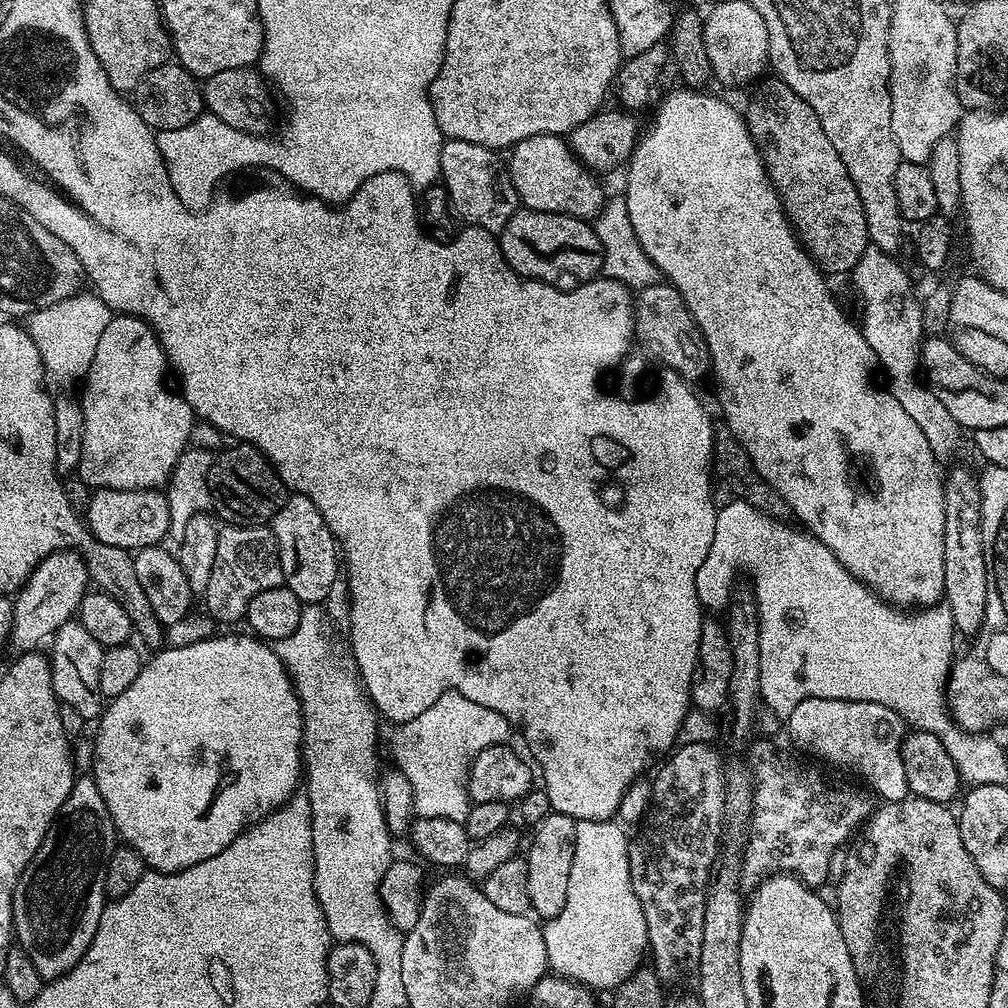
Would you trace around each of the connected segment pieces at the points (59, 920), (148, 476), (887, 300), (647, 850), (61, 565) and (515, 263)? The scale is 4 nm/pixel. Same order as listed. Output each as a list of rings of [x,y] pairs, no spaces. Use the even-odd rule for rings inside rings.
[[[81,775],[72,785],[66,802],[62,802],[42,846],[38,846],[12,895],[15,943],[26,950],[26,954],[30,954],[30,962],[34,962],[35,969],[44,981],[51,982],[65,976],[80,961],[82,954],[86,954],[104,913],[106,866],[110,854],[117,847],[118,833],[110,818],[110,810],[106,810],[106,802],[102,802],[102,794],[98,792],[98,786],[91,775]]]
[[[113,315],[110,326],[106,326],[98,342],[98,350],[94,350],[94,362],[88,375],[83,377],[84,397],[80,396],[78,400],[85,418],[78,475],[89,489],[160,490],[167,485],[179,456],[189,447],[194,425],[193,410],[183,395],[179,391],[171,392],[164,385],[167,372],[170,372],[168,355],[156,337],[156,331],[136,316]]]
[[[869,246],[851,270],[850,279],[856,283],[856,292],[864,307],[862,331],[866,342],[870,342],[870,350],[874,350],[877,365],[882,372],[884,368],[888,375],[888,391],[894,398],[898,398],[902,410],[910,414],[910,419],[920,427],[922,434],[926,434],[926,442],[930,442],[930,450],[937,461],[944,462],[959,450],[962,429],[958,422],[954,422],[954,418],[950,418],[946,406],[934,398],[931,388],[918,375],[921,371],[919,347],[926,336],[924,309],[921,297],[916,297],[912,289],[912,280],[907,270],[896,259],[893,253]]]
[[[680,744],[668,758],[669,760],[661,766],[660,773],[654,778],[651,777],[651,805],[642,823],[635,829],[636,836],[634,832],[628,846],[630,882],[634,886],[634,894],[638,894],[638,902],[646,918],[647,951],[650,953],[650,960],[652,956],[651,963],[657,974],[662,978],[674,975],[676,964],[695,965],[700,959],[702,922],[708,900],[708,885],[714,875],[714,865],[721,855],[720,827],[723,826],[726,817],[724,808],[726,767],[724,768],[723,762],[720,761],[720,752],[716,746]]]
[[[58,550],[54,554],[50,554],[47,556],[46,559],[39,564],[37,568],[35,568],[34,571],[31,572],[31,574],[28,576],[28,580],[24,584],[23,588],[19,589],[15,593],[14,596],[14,603],[12,606],[12,634],[10,637],[10,648],[13,648],[13,653],[16,654],[23,654],[25,652],[35,652],[37,651],[38,646],[40,646],[40,643],[47,641],[49,638],[55,636],[57,630],[63,625],[69,623],[79,613],[80,611],[80,603],[82,602],[82,598],[84,597],[85,592],[89,591],[90,588],[90,579],[88,577],[88,570],[87,566],[85,564],[85,557],[83,555],[76,553],[76,550]]]
[[[521,207],[498,233],[504,261],[526,280],[541,280],[563,292],[581,288],[601,275],[603,246],[587,219]]]

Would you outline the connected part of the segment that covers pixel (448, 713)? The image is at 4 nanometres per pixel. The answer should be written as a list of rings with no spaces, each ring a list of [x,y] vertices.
[[[444,692],[418,718],[399,725],[392,736],[392,756],[396,759],[399,775],[410,782],[414,790],[413,813],[419,818],[450,818],[463,824],[472,804],[468,799],[468,765],[486,746],[509,743],[508,720],[490,710],[470,702],[466,694]]]

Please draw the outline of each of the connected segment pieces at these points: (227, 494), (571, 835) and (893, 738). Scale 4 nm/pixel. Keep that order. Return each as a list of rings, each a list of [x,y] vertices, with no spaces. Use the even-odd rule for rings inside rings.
[[[243,442],[233,443],[233,448],[225,447],[215,453],[208,476],[209,494],[211,496],[211,507],[215,515],[224,524],[237,524],[238,526],[257,526],[267,525],[276,516],[276,511],[288,501],[289,491],[284,483],[280,481],[280,475],[272,464],[262,455],[253,444]]]
[[[551,811],[535,825],[533,832],[536,833],[532,836],[528,852],[526,848],[531,911],[537,917],[551,918],[559,914],[562,906],[566,906],[566,886],[570,886],[570,866],[574,866],[576,849],[576,821],[566,814]]]
[[[806,698],[794,706],[794,714],[786,718],[788,724],[788,736],[804,752],[817,756],[820,760],[829,760],[840,768],[849,768],[856,776],[865,780],[863,783],[881,801],[895,802],[903,800],[906,796],[904,782],[904,763],[902,762],[902,750],[906,735],[904,719],[890,706],[882,706],[878,702],[850,702],[849,700],[831,700],[830,698]]]

